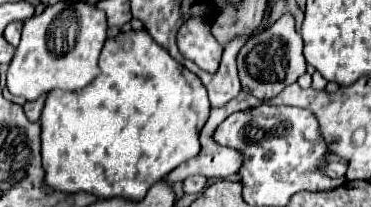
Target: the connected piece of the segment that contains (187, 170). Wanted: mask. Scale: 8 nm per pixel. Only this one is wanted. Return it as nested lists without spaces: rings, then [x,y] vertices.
[[[241,92],[237,98],[233,98],[233,100],[227,102],[225,106],[221,106],[221,108],[211,108],[209,120],[207,120],[207,124],[203,126],[203,130],[201,130],[201,134],[199,134],[199,142],[201,142],[199,154],[197,154],[195,158],[191,158],[189,162],[177,166],[177,168],[167,176],[167,182],[179,182],[179,180],[185,180],[187,176],[193,176],[193,174],[201,174],[201,176],[205,176],[205,178],[227,178],[227,176],[231,176],[231,174],[237,174],[237,170],[241,170],[241,152],[239,152],[239,150],[233,150],[233,148],[225,148],[225,146],[215,144],[215,142],[211,140],[211,134],[213,134],[213,130],[225,120],[225,116],[229,116],[229,114],[233,114],[233,112],[237,112],[237,110],[253,108],[253,106],[257,106],[257,104],[259,104],[259,100],[257,100],[255,96],[251,96],[251,94],[247,94],[247,92]]]

